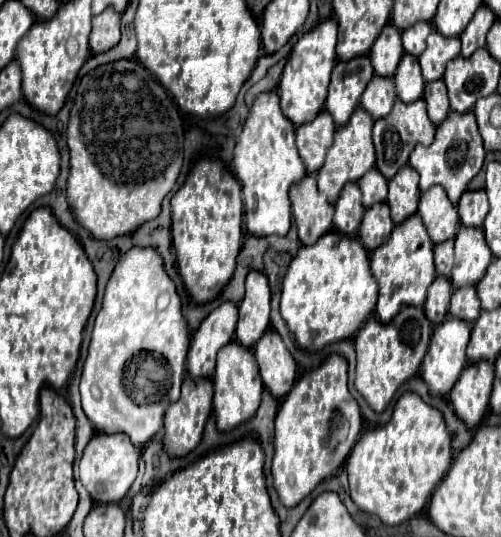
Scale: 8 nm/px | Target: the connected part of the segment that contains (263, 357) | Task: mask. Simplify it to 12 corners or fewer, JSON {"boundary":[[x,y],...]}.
{"boundary":[[268,330],[254,346],[262,382],[284,398],[296,362]]}

